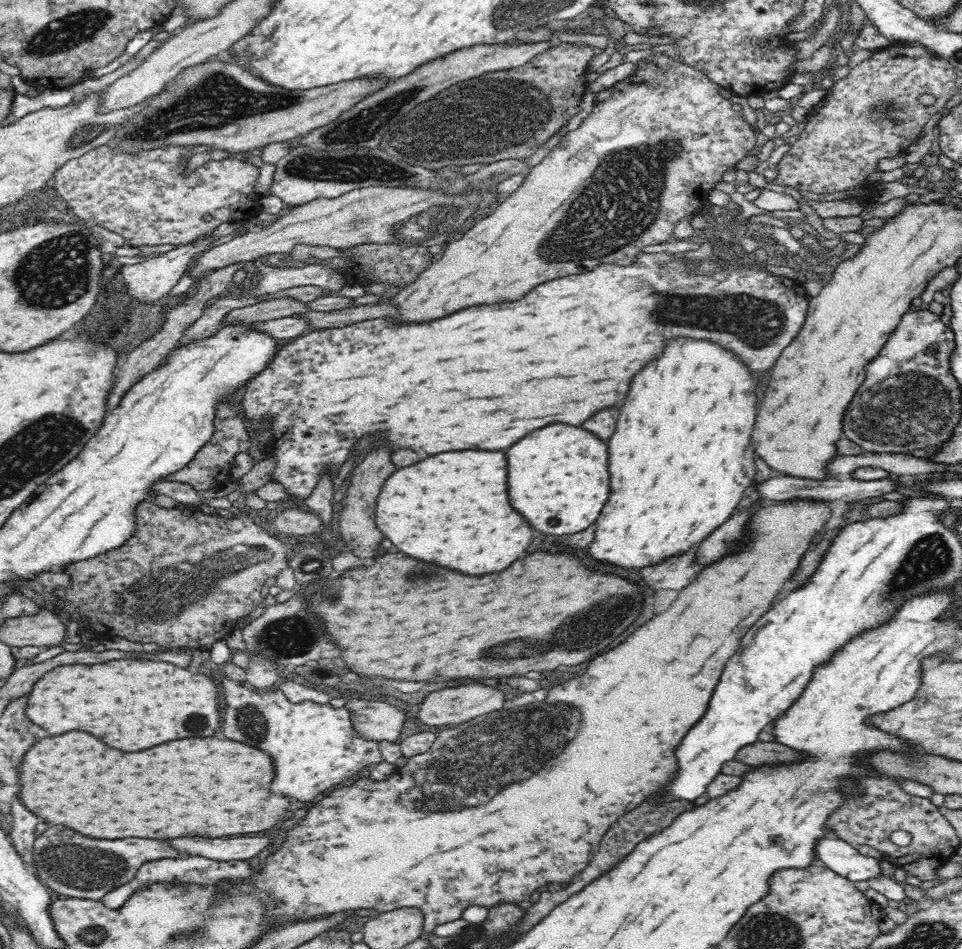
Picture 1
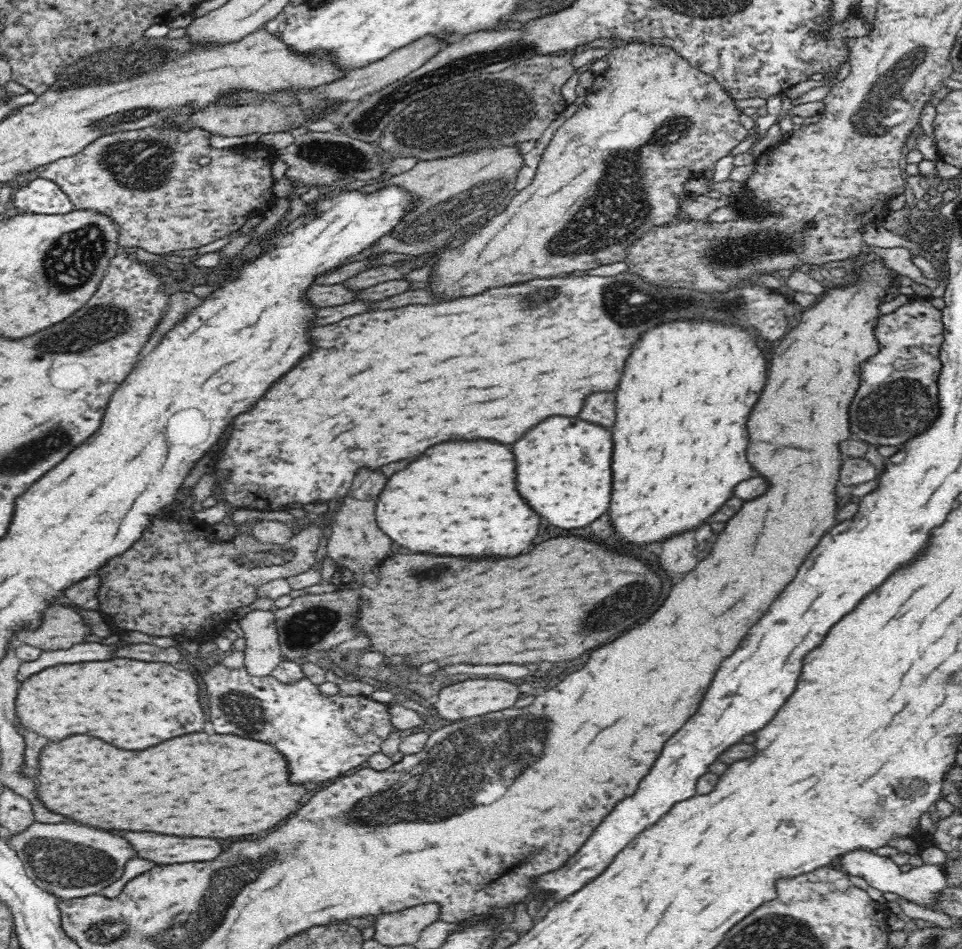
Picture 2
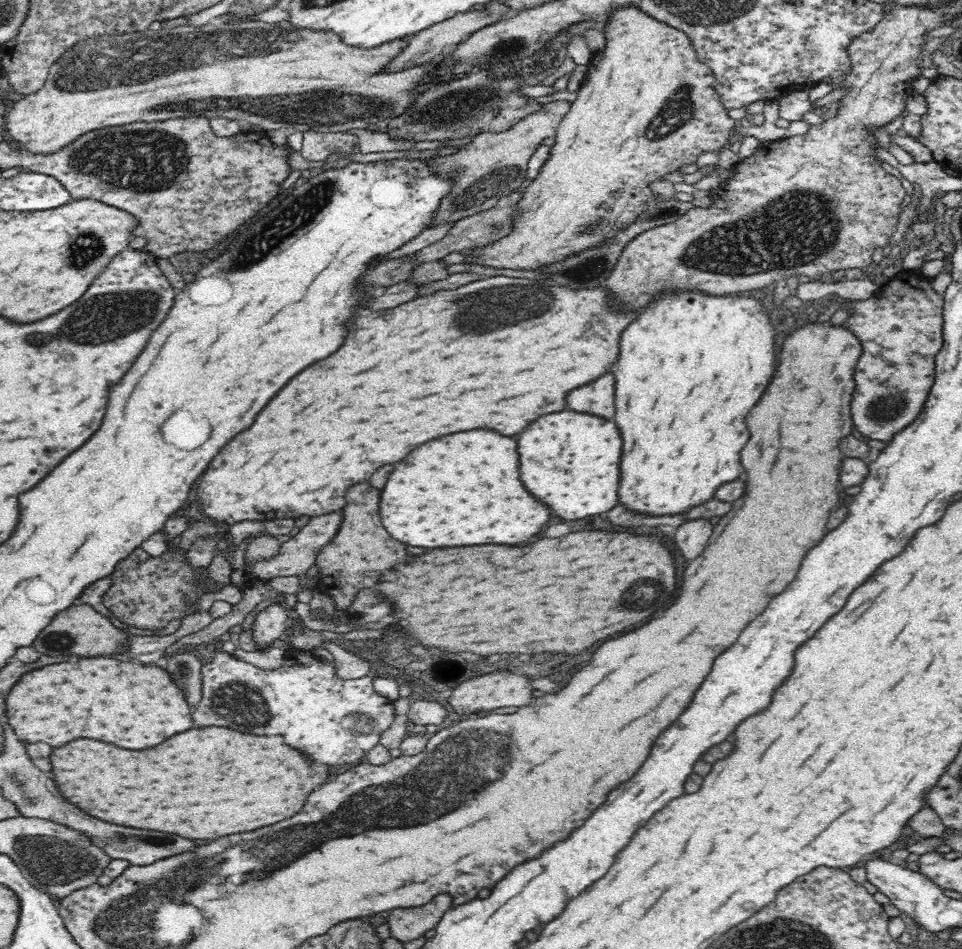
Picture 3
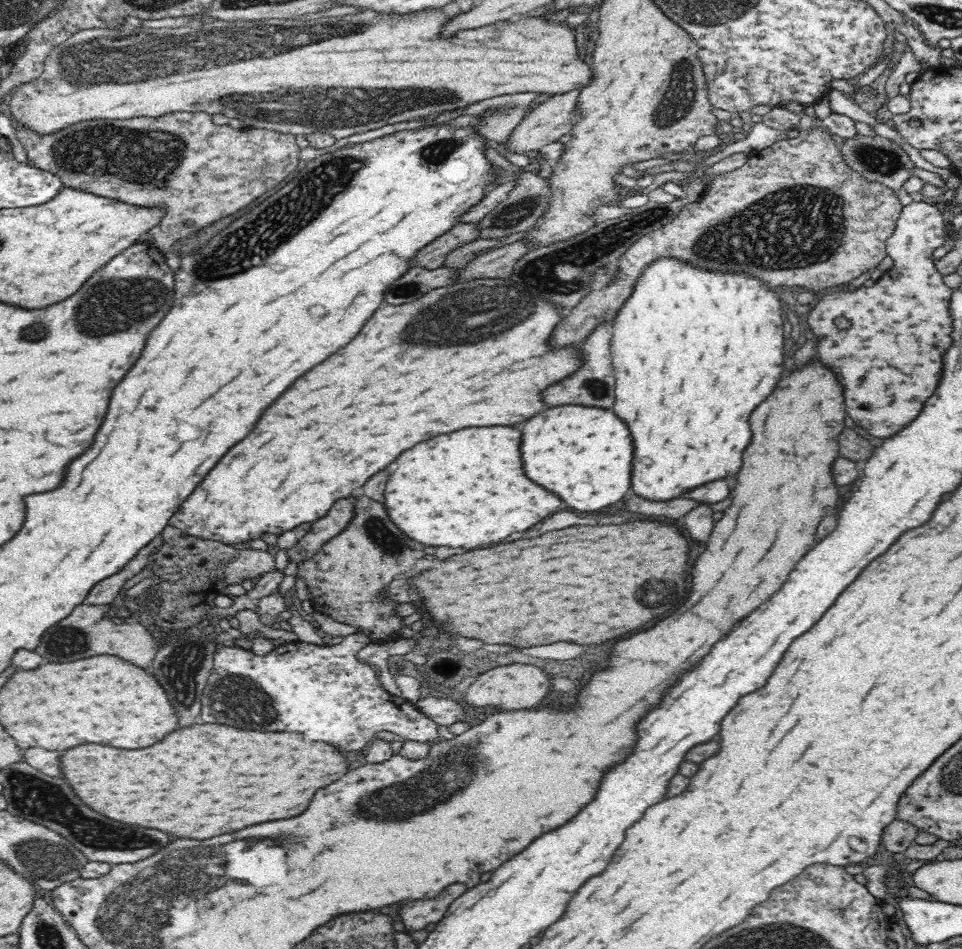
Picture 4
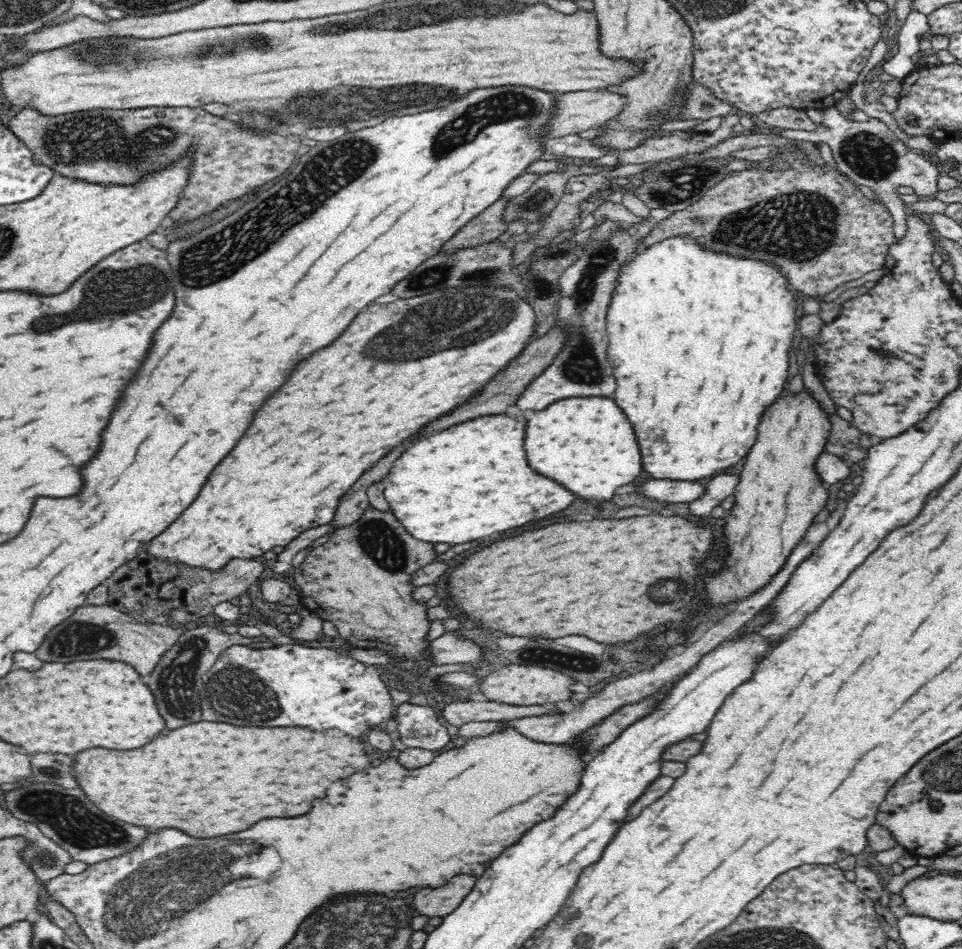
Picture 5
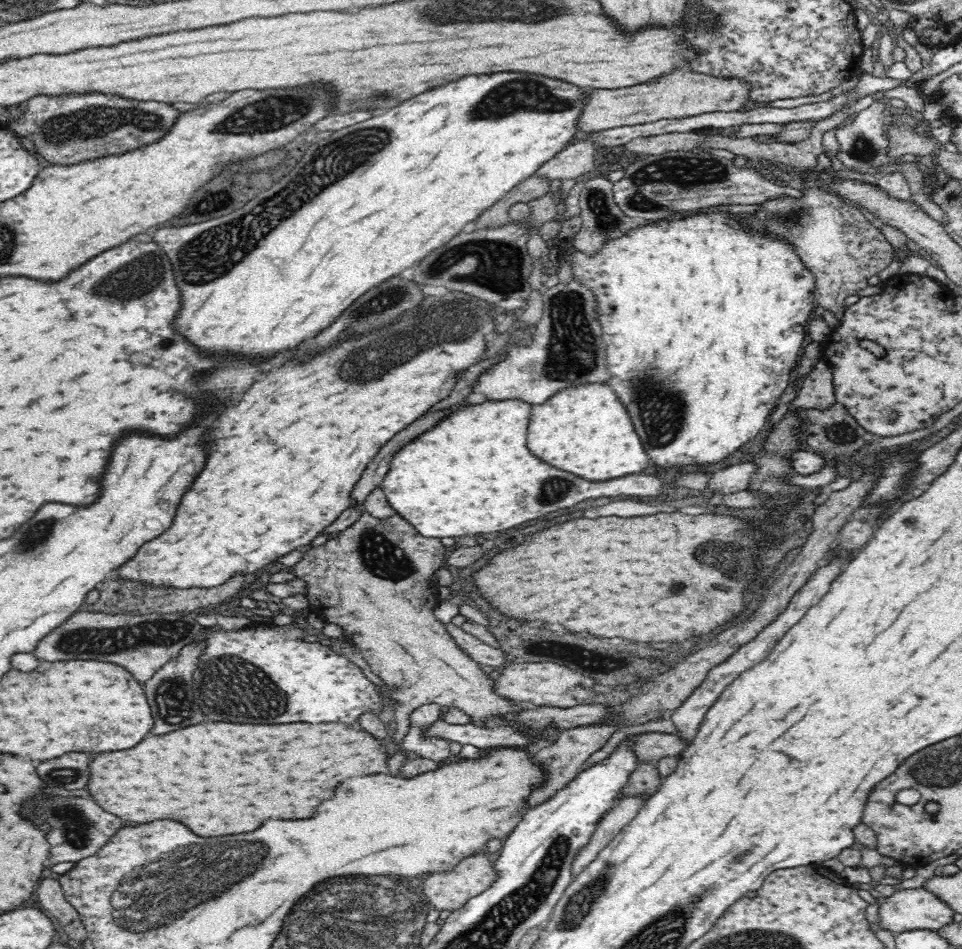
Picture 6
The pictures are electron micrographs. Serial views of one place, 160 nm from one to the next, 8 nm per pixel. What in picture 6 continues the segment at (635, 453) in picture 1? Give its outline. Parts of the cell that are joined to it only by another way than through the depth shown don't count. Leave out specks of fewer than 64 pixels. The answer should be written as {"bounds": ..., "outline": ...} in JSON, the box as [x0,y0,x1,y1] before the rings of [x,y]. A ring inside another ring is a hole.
{"bounds":[552,210,818,468],"outline":[[[696,210],[696,212],[676,212],[668,218],[660,218],[658,221],[632,228],[622,236],[618,234],[618,238],[608,238],[594,254],[578,251],[573,242],[574,237],[556,237],[552,244],[552,249],[557,249],[556,262],[568,263],[571,266],[572,276],[576,277],[576,283],[586,287],[594,295],[596,313],[602,327],[601,337],[606,343],[605,364],[610,372],[610,386],[616,390],[618,398],[628,408],[650,460],[658,466],[682,468],[688,464],[695,466],[716,464],[719,460],[728,458],[732,452],[736,452],[742,444],[752,440],[764,428],[762,424],[766,424],[770,410],[774,408],[776,400],[784,394],[784,390],[790,384],[791,373],[794,372],[800,350],[809,342],[806,328],[812,318],[810,314],[818,304],[813,296],[813,290],[817,285],[816,277],[800,262],[798,254],[792,250],[788,242],[774,238],[770,234],[752,232],[750,228],[746,230],[742,226],[746,226],[746,223],[741,220],[740,214],[730,211],[698,212]]]}

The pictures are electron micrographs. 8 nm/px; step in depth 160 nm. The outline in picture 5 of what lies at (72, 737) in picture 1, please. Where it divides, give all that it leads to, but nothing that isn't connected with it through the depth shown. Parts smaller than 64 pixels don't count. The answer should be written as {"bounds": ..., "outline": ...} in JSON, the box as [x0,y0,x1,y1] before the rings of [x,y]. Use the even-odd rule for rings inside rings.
{"bounds":[74,722,372,838],"outline":[[[196,722],[196,724],[176,728],[176,730],[162,730],[150,744],[146,744],[138,750],[126,750],[126,752],[106,750],[106,748],[84,750],[76,756],[74,772],[76,772],[78,784],[88,794],[88,798],[100,810],[104,810],[106,814],[110,814],[110,816],[114,816],[122,822],[136,824],[136,826],[148,826],[148,828],[180,828],[194,838],[212,838],[212,836],[234,834],[234,832],[246,830],[262,818],[292,818],[292,816],[306,814],[312,808],[312,800],[324,798],[326,790],[332,782],[336,782],[340,778],[348,778],[356,770],[364,770],[370,764],[372,764],[372,758],[364,752],[364,744],[358,738],[346,736],[340,730],[314,732],[314,730],[308,730],[308,728],[254,728],[254,726],[242,726],[240,728],[240,726],[232,726],[232,724],[224,724],[224,722]]]}

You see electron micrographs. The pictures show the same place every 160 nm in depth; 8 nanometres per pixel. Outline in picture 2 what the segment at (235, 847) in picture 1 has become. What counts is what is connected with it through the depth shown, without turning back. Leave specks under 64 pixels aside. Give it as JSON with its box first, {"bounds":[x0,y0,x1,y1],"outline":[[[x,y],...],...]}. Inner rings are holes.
{"bounds":[108,830,222,864],"outline":[[[108,830],[110,834],[118,834],[122,838],[126,838],[136,854],[140,858],[146,858],[153,864],[174,864],[174,862],[204,862],[204,860],[214,860],[220,852],[222,852],[222,844],[214,838],[178,838],[178,836],[166,836],[166,834],[148,834],[148,832],[116,832],[116,830]]]}

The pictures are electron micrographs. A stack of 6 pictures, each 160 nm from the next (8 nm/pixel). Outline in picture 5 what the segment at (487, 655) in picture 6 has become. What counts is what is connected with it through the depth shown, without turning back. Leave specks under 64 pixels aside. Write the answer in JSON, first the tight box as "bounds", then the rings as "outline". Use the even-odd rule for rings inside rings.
{"bounds":[429,632,485,665],"outline":[[[446,632],[444,636],[433,640],[429,646],[429,654],[436,665],[468,664],[477,662],[485,655],[478,644],[468,638],[454,636],[452,632]]]}

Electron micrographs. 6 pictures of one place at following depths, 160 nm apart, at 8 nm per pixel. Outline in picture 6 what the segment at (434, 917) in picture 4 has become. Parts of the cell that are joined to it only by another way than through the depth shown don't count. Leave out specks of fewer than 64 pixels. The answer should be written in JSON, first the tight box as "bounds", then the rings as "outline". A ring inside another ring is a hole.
{"bounds":[420,854,500,911],"outline":[[[476,854],[463,860],[450,871],[433,873],[424,880],[420,890],[424,891],[425,900],[429,902],[433,909],[438,911],[454,911],[461,908],[468,900],[475,898],[477,894],[482,894],[488,890],[498,878],[500,873],[494,869],[494,862],[490,860],[489,854]]]}

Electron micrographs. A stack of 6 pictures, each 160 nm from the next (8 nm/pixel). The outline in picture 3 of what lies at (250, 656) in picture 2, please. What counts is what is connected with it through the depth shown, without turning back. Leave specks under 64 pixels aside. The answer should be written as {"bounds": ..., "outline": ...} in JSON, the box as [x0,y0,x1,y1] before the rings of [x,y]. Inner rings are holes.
{"bounds":[253,604,289,653],"outline":[[[271,604],[258,612],[253,622],[253,635],[255,641],[259,644],[256,653],[270,647],[272,640],[282,637],[282,634],[287,630],[286,620],[288,620],[289,615],[280,604]]]}

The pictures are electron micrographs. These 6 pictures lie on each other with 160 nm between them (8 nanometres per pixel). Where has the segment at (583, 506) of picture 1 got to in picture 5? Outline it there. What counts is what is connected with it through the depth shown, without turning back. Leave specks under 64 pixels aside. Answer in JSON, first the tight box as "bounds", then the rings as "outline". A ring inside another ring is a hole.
{"bounds":[524,398,642,500],"outline":[[[566,398],[554,402],[546,410],[528,410],[524,416],[528,420],[524,444],[528,452],[528,464],[536,472],[560,482],[584,500],[610,500],[616,488],[634,482],[642,474],[640,450],[632,424],[612,398]]]}

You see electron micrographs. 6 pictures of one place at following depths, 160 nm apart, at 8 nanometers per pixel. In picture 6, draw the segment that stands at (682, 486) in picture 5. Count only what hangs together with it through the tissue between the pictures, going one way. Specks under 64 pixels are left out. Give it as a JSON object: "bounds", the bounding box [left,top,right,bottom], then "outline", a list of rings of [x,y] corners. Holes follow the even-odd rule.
{"bounds":[379,400,666,538],"outline":[[[486,400],[458,408],[444,422],[402,446],[379,487],[391,507],[430,538],[500,532],[588,498],[666,493],[662,480],[654,476],[628,474],[610,482],[590,482],[540,462],[526,446],[530,410],[532,406],[520,400]]]}

